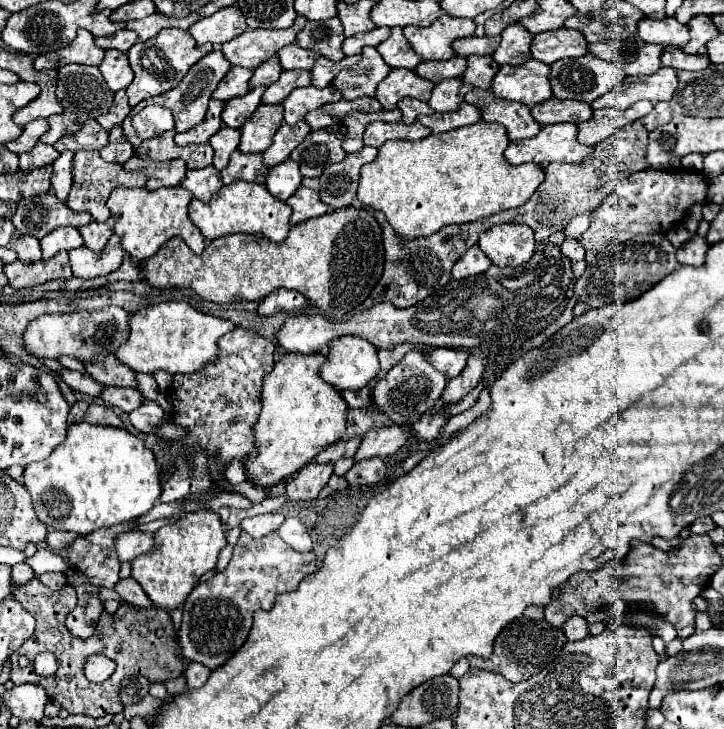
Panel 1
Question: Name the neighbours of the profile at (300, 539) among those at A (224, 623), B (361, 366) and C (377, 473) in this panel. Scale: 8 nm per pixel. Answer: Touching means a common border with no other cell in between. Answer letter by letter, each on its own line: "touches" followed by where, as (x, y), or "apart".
A: touches (290, 545)
B: apart
C: apart

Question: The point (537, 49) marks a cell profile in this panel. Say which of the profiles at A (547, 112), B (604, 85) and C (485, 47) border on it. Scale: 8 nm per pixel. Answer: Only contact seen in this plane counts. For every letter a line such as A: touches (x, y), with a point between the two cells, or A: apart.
A: apart
B: touches (568, 57)
C: apart

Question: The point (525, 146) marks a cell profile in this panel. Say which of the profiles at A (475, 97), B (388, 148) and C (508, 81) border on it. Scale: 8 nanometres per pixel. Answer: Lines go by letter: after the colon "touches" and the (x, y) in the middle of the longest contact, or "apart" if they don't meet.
A: touches (527, 138)
B: touches (519, 164)
C: apart

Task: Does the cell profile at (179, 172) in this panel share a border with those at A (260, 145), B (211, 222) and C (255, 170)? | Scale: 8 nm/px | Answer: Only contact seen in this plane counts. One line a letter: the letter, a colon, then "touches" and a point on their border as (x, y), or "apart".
A: apart
B: apart
C: apart

